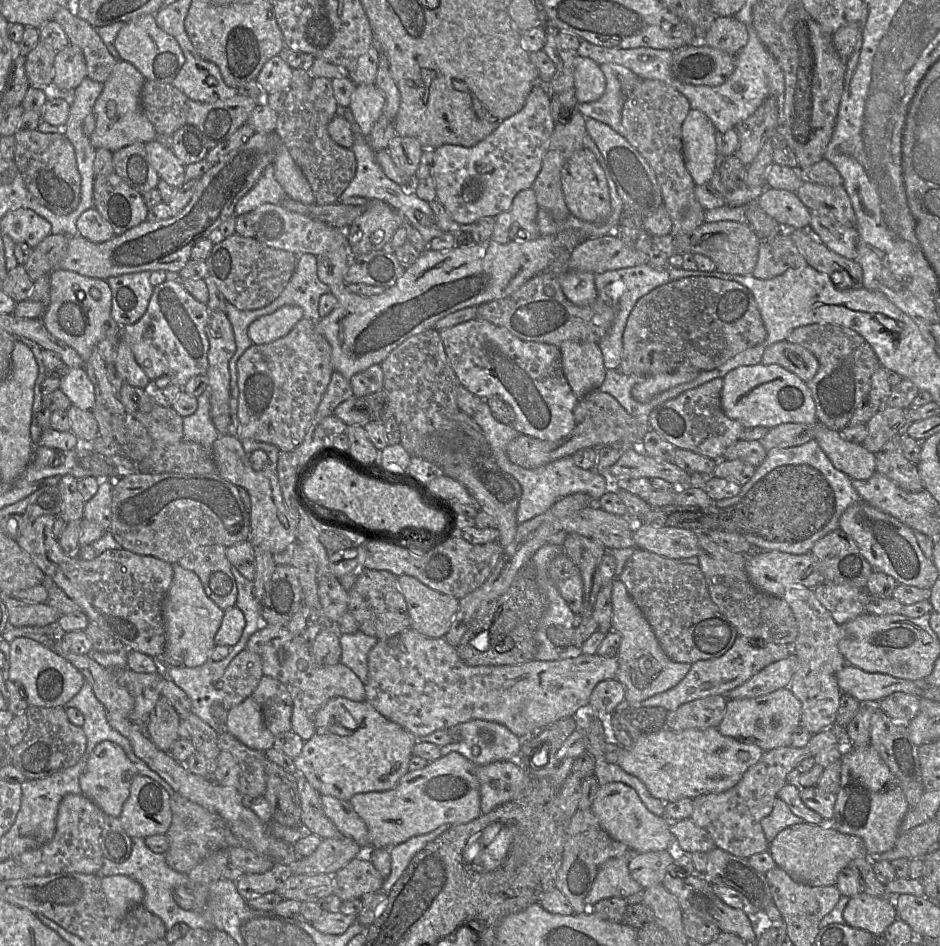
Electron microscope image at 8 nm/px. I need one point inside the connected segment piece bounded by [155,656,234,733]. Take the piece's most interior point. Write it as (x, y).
(198, 683)

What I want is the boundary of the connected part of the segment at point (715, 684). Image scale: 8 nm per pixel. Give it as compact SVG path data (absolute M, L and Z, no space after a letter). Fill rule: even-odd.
M738 635L732 647L722 656L691 664L687 675L671 689L656 694L640 703L629 705L633 708L662 707L668 712L672 712L681 705L696 699L710 695L725 695L735 687L746 682L767 665L787 658L792 654L791 647L792 645L774 643L764 645L763 642L757 642L757 640Z

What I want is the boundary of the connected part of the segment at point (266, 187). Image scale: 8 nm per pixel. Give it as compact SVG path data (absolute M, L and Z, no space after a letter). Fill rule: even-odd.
M274 164L268 165L255 186L235 206L235 215L250 213L264 203L281 205L288 198L286 191L275 179Z

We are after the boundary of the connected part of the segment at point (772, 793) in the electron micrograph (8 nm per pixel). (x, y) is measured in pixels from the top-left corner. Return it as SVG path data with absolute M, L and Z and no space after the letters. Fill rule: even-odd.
M833 724L813 734L803 747L783 746L764 752L760 760L748 768L732 788L692 799L690 819L710 834L715 847L736 857L748 859L753 854L768 851L769 843L765 838L761 820L771 813L777 792L787 783L788 773L805 758L814 757L828 746L841 745L844 740L848 740L846 728Z

